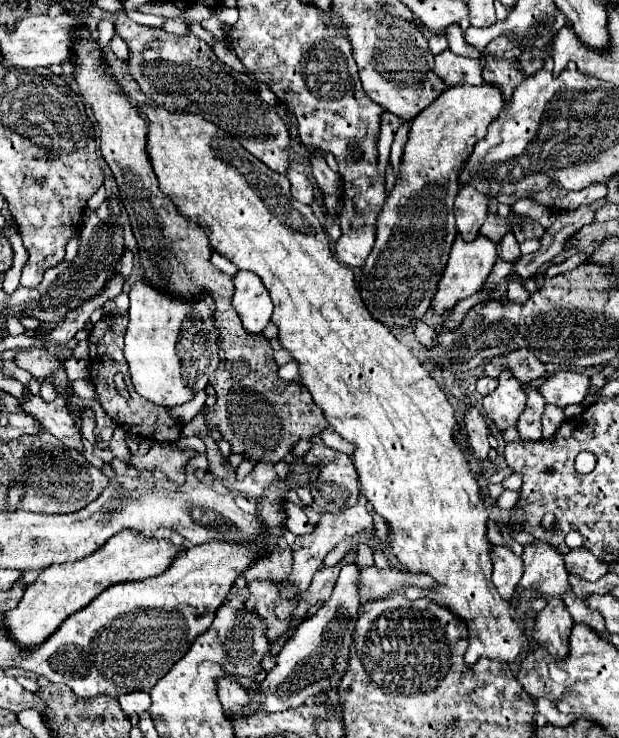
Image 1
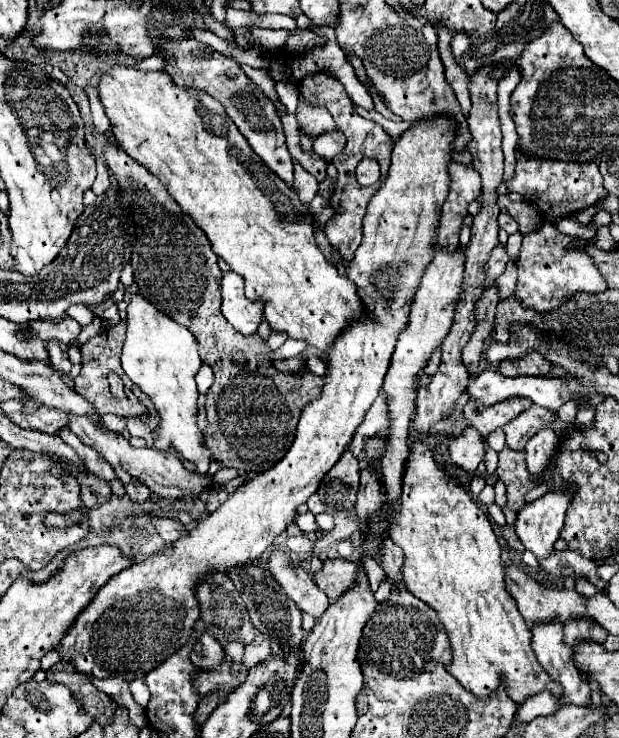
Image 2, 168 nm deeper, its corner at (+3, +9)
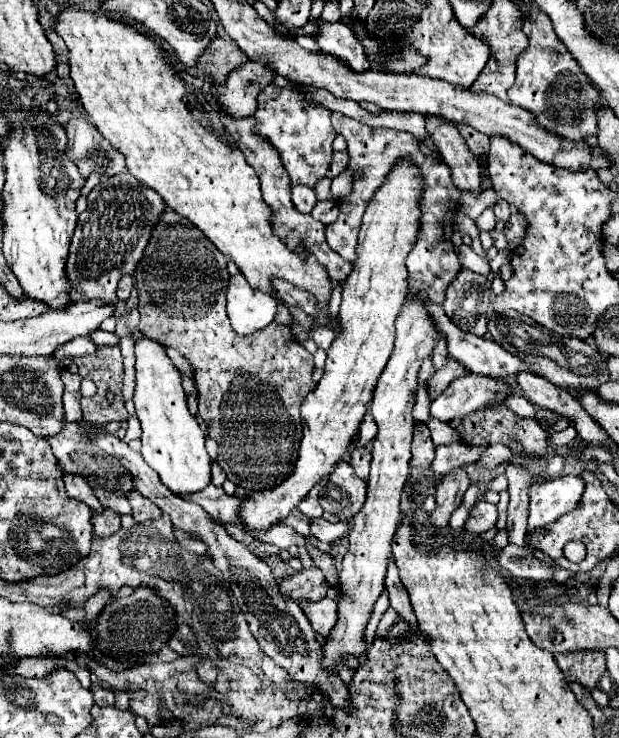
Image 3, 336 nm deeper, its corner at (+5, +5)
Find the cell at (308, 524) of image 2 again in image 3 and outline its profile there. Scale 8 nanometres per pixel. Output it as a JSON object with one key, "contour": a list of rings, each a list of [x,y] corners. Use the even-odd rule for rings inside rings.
{"contour":[[[312,519],[310,523],[310,529],[312,533],[316,535],[318,541],[324,541],[324,543],[332,543],[336,539],[342,539],[348,535],[350,531],[350,523],[348,521],[338,521],[338,523],[330,523],[326,519]]]}

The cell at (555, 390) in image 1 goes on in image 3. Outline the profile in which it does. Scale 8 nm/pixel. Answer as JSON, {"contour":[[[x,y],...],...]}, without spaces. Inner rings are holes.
{"contour":[[[462,375],[458,379],[454,379],[446,391],[442,395],[438,395],[436,401],[432,401],[430,405],[430,417],[432,419],[440,419],[440,421],[450,421],[454,417],[462,417],[462,415],[468,415],[472,411],[478,411],[486,405],[494,405],[494,403],[500,403],[506,399],[508,395],[508,387],[506,383],[498,383],[496,379],[486,379],[482,375]]]}

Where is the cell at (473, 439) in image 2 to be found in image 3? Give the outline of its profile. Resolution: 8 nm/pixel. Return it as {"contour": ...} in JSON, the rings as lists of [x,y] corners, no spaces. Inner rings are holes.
{"contour":[[[454,469],[438,483],[438,487],[436,487],[436,509],[428,515],[428,521],[432,527],[442,529],[448,525],[450,515],[462,503],[468,487],[470,487],[470,481],[466,475],[466,469]]]}

